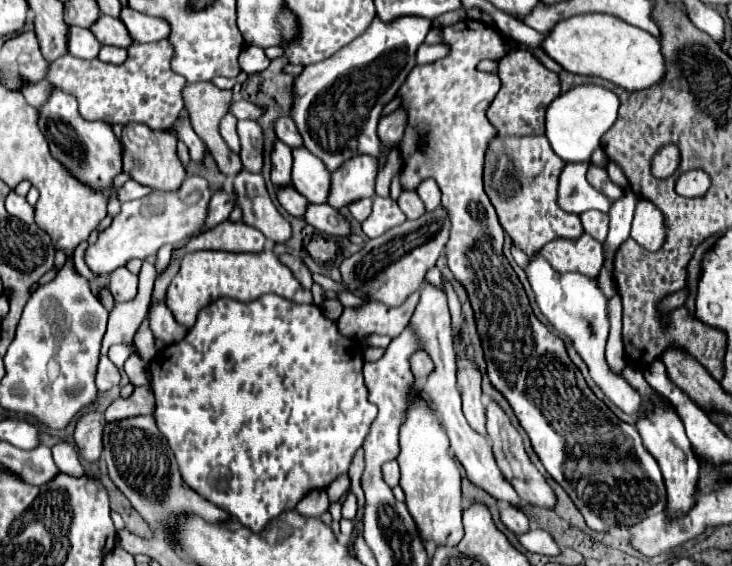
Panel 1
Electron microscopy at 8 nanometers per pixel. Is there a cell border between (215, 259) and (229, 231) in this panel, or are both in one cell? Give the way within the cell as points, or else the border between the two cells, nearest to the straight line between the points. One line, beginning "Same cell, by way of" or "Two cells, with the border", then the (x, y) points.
Two cells, with the border (164, 298), (172, 278), (180, 269), (182, 258), (185, 258), (189, 253), (200, 250), (256, 253), (269, 247)

